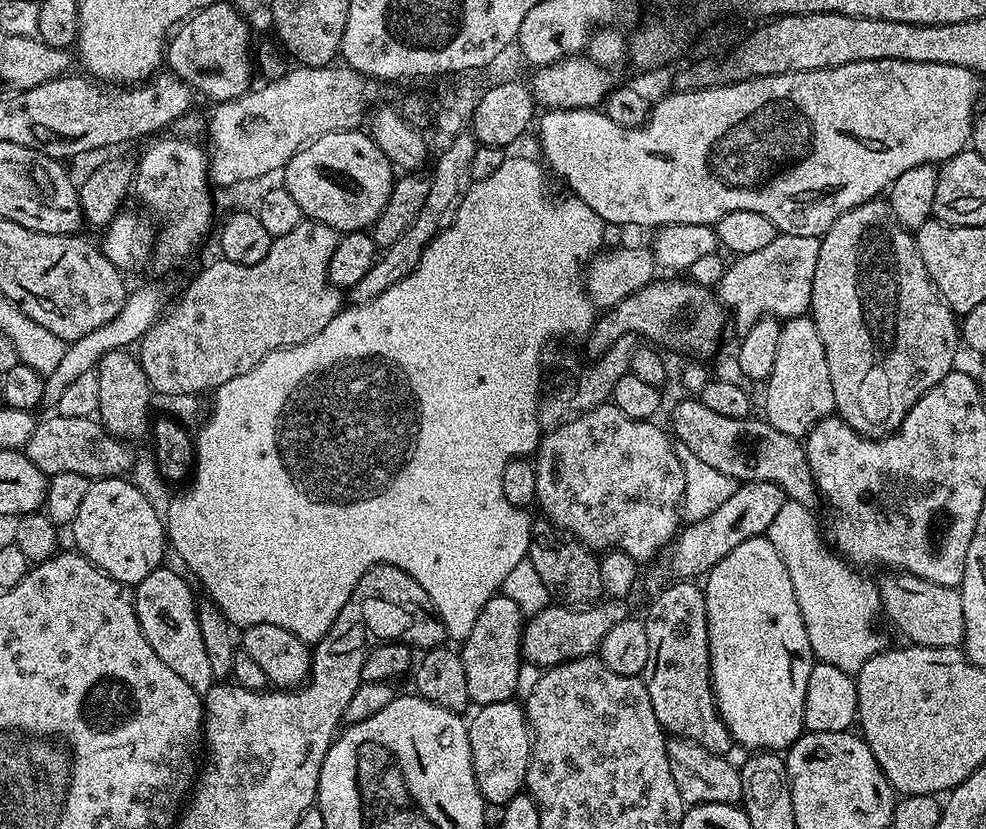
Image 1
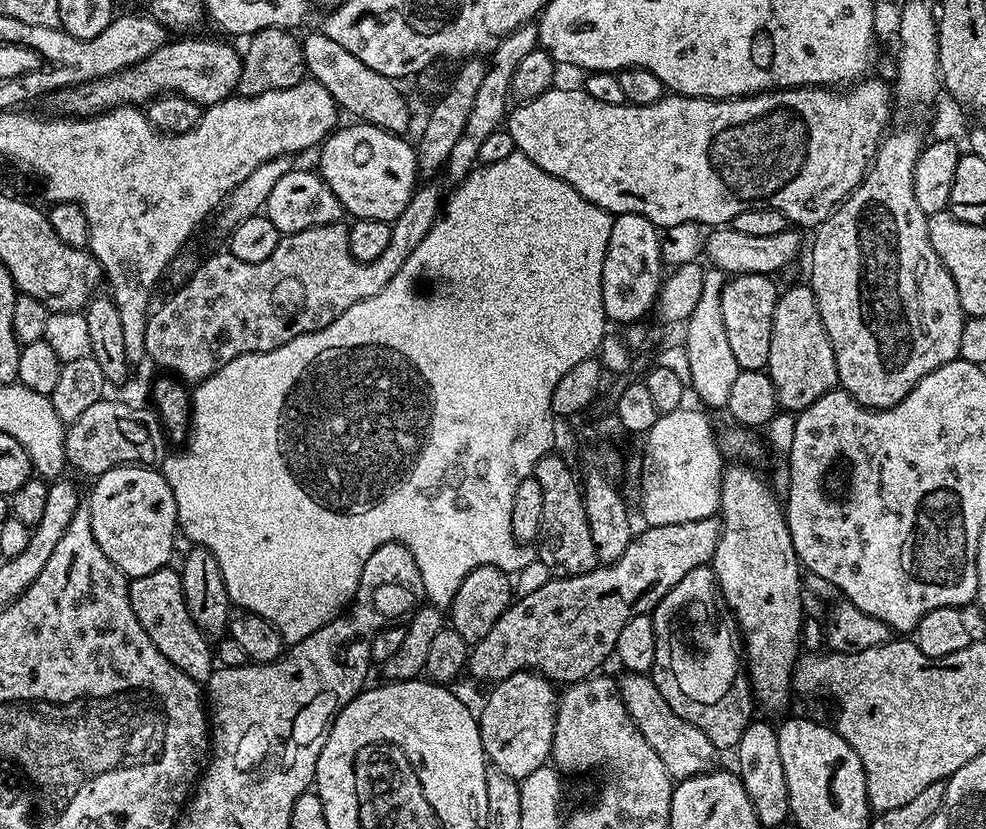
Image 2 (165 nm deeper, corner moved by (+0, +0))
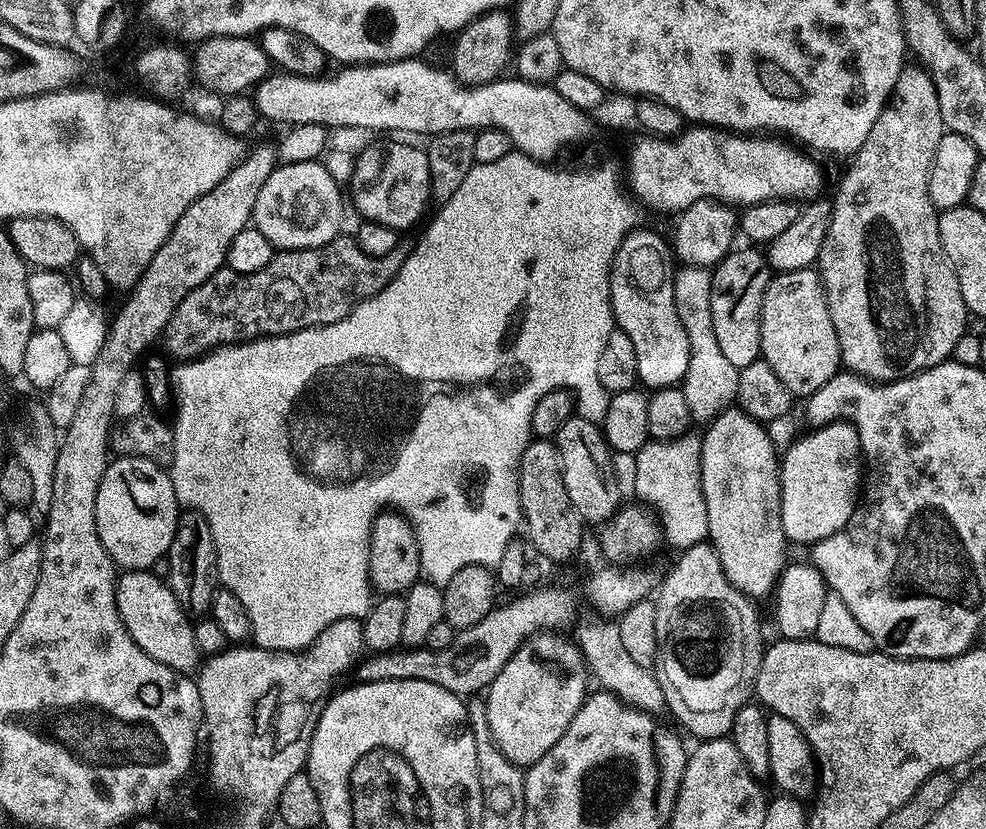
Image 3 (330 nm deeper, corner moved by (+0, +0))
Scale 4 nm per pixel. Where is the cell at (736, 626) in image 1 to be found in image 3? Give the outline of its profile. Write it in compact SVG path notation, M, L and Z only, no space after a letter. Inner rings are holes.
M736 406L725 408L705 428L700 448L701 488L709 519L707 539L737 590L753 598L767 597L786 565L778 448L776 452L767 427Z

